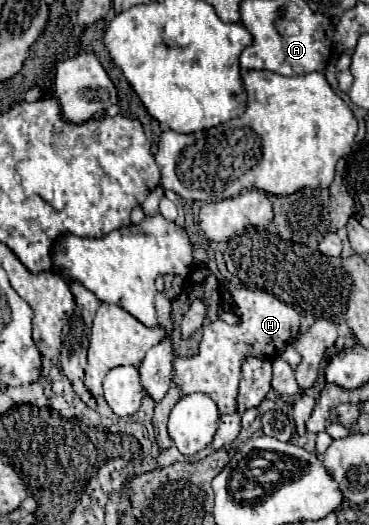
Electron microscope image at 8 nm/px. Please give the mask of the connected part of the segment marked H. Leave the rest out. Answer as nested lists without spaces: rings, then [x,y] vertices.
[[[235,288],[231,290],[231,296],[235,300],[235,314],[239,322],[235,326],[229,326],[225,322],[213,322],[205,328],[203,340],[199,344],[199,352],[191,358],[175,358],[175,384],[181,390],[181,396],[193,394],[193,392],[203,392],[211,396],[219,408],[219,414],[233,414],[237,410],[237,388],[239,388],[239,376],[241,376],[241,364],[253,356],[253,358],[277,358],[287,344],[291,344],[299,336],[299,326],[301,326],[301,316],[297,310],[281,302],[279,298],[263,292],[263,290],[249,290],[249,288]]]

